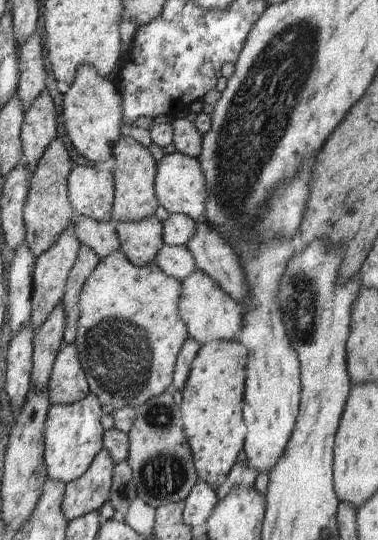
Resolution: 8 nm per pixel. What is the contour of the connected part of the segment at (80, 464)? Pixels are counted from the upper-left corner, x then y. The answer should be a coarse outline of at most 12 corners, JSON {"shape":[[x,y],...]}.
{"shape":[[91,393],[52,405],[44,423],[49,478],[67,485],[103,448]]}

